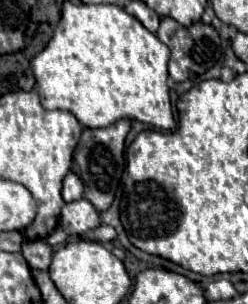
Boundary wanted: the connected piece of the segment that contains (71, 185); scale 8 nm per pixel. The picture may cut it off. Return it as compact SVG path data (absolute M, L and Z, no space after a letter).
M70 171L66 177L64 177L64 187L62 187L62 197L66 203L70 201L76 201L84 195L84 185L80 183L80 179Z

